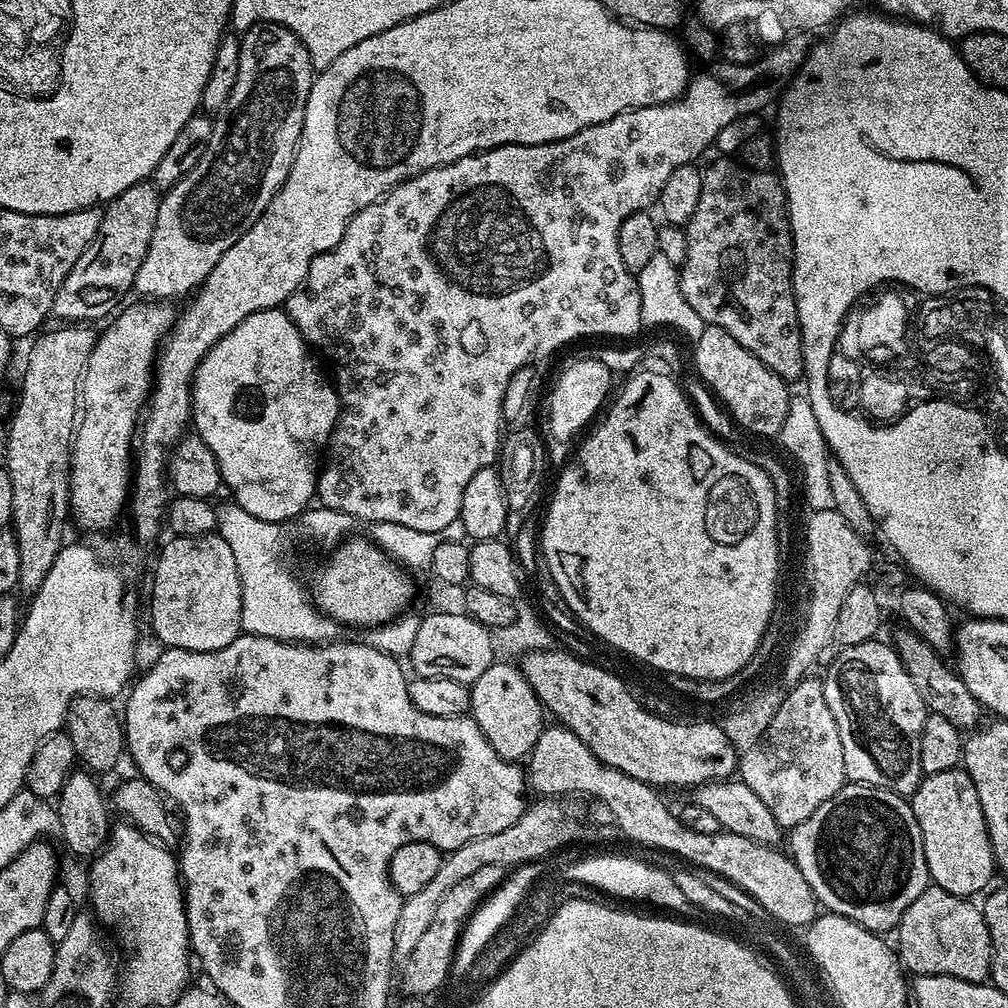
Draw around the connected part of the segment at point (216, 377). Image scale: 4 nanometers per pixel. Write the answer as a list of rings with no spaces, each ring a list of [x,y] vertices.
[[[283,307],[267,308],[261,312],[250,314],[242,322],[238,322],[238,326],[234,326],[234,330],[230,330],[230,334],[223,336],[204,355],[196,375],[192,378],[192,419],[190,424],[195,435],[200,436],[202,442],[206,442],[206,446],[210,446],[210,450],[218,462],[223,487],[232,491],[231,499],[238,506],[242,506],[242,510],[246,510],[246,514],[254,514],[254,518],[262,518],[271,524],[284,524],[289,522],[288,520],[295,521],[300,513],[313,503],[316,496],[318,465],[321,463],[322,453],[327,449],[328,439],[332,437],[332,432],[340,420],[340,395],[336,392],[336,385],[329,377],[328,380],[324,377],[324,372],[316,365],[315,359],[317,360],[317,357],[314,355],[313,349],[304,341],[298,326],[294,326],[287,311]]]

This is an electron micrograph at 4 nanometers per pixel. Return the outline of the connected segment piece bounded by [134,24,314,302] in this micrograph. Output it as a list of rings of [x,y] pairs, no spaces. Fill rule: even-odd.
[[[256,24],[239,37],[239,42],[238,82],[234,82],[234,90],[230,90],[230,98],[226,102],[223,112],[215,117],[210,142],[206,146],[204,156],[198,158],[198,166],[194,166],[194,170],[186,173],[174,187],[167,189],[160,197],[158,214],[154,222],[154,234],[150,238],[150,250],[146,250],[146,258],[142,258],[142,266],[138,266],[134,285],[135,291],[137,293],[140,291],[144,295],[141,297],[147,298],[149,301],[172,302],[175,301],[175,296],[185,295],[184,297],[187,297],[189,294],[195,293],[210,274],[210,270],[214,270],[214,266],[218,266],[218,258],[222,258],[222,254],[226,254],[226,250],[230,250],[230,246],[234,246],[234,242],[238,242],[238,238],[242,238],[242,234],[246,234],[246,230],[250,230],[250,226],[254,226],[254,222],[258,222],[258,218],[264,213],[268,203],[276,197],[276,191],[286,182],[286,178],[290,174],[290,166],[296,157],[296,147],[300,141],[302,126],[306,118],[306,98],[310,98],[314,79],[310,54],[303,42],[289,28],[281,24]]]

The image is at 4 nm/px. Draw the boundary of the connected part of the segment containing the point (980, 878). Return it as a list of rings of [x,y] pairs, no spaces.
[[[953,770],[924,776],[916,791],[912,793],[910,803],[922,834],[922,850],[926,858],[929,881],[935,887],[955,896],[972,898],[975,897],[975,892],[983,893],[993,883],[991,880],[994,857],[988,837],[988,827],[982,814],[982,802],[978,802],[978,790],[974,790],[974,782],[968,777],[967,772]]]

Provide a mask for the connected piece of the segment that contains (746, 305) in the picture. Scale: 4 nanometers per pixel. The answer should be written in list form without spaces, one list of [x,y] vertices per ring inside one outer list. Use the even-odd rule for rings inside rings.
[[[732,158],[716,159],[720,160],[703,169],[702,195],[683,229],[686,258],[679,267],[682,294],[705,325],[724,328],[730,338],[742,342],[750,354],[758,357],[785,382],[799,381],[804,374],[804,343],[792,285],[792,231],[784,187],[775,171],[745,168]]]

